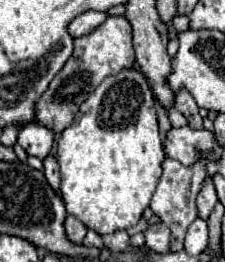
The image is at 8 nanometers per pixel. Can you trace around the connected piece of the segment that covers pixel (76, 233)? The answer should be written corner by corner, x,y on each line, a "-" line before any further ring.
67,216
65,218
65,230
67,230
69,240
75,242
75,244
79,244
79,242
83,242
83,238
85,238
85,234
87,234
89,228
83,222
77,222
77,218

